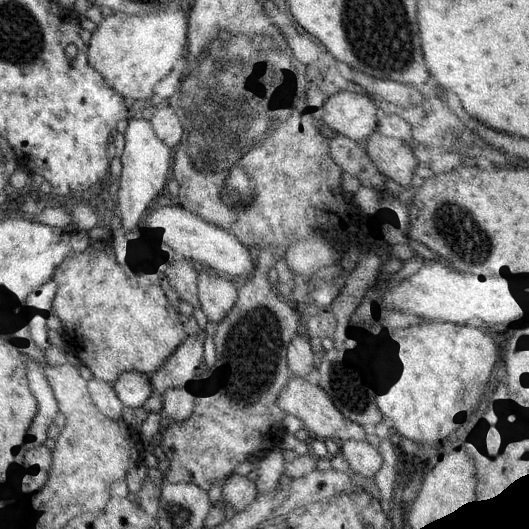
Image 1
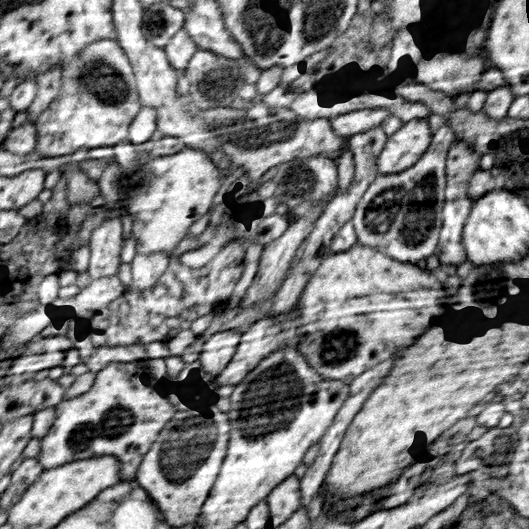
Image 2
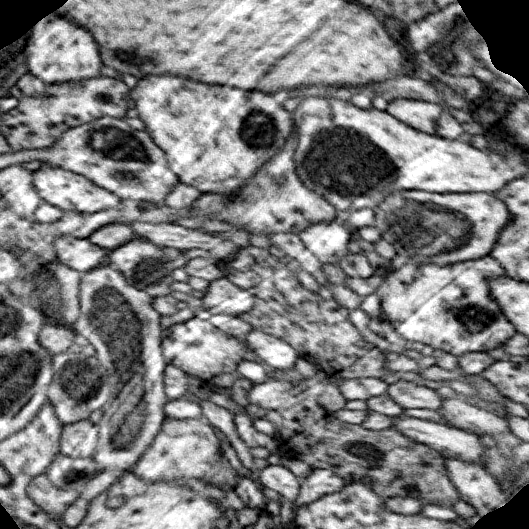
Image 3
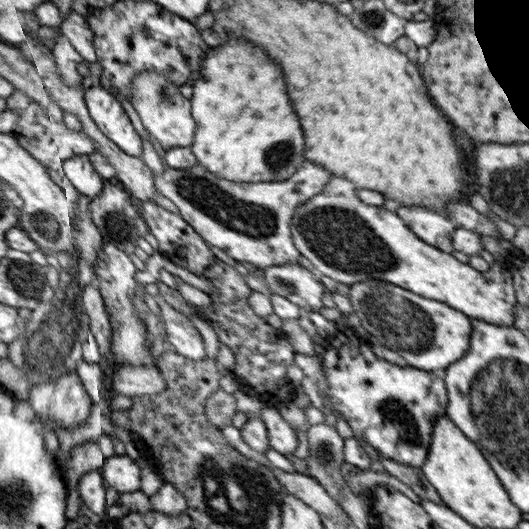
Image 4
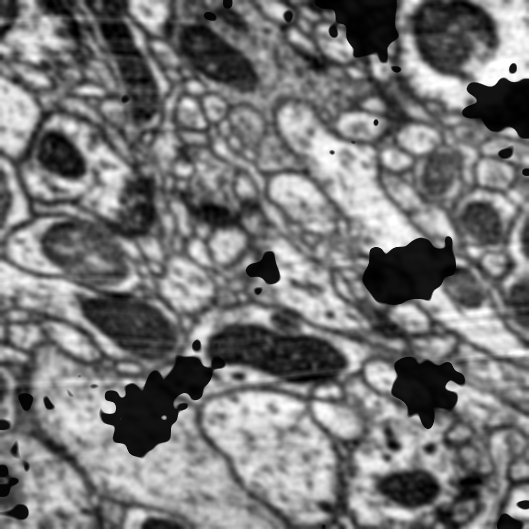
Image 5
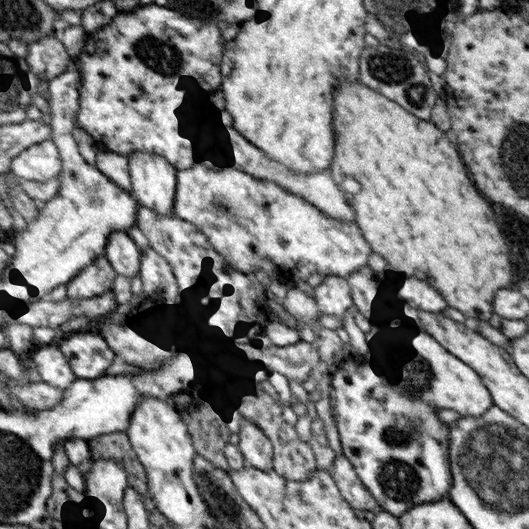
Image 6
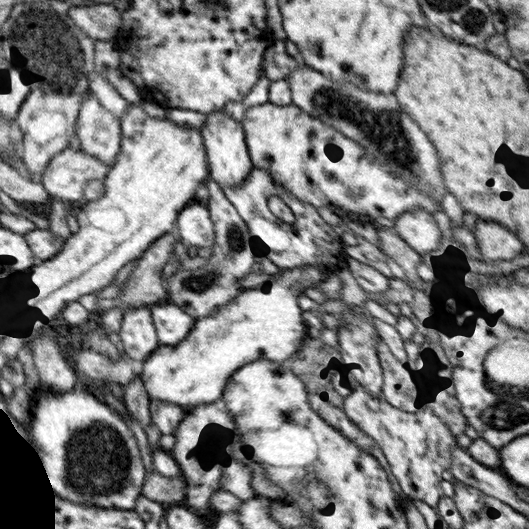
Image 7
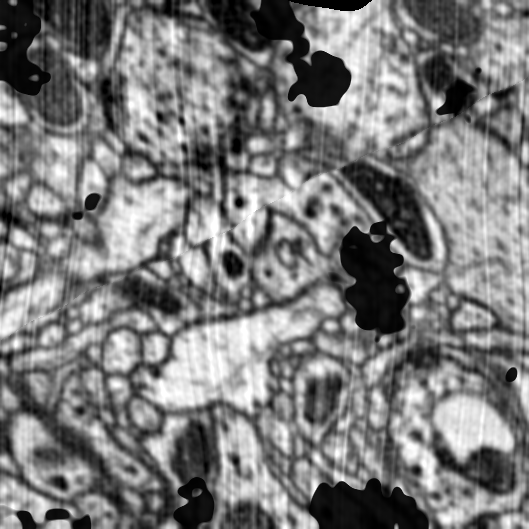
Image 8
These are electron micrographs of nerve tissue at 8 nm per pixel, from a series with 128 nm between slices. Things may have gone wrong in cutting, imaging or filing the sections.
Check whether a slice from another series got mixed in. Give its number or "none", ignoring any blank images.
1

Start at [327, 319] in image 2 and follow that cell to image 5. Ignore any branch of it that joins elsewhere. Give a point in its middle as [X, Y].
[284, 457]

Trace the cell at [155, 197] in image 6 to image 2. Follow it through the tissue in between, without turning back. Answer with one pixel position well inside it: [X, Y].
[412, 139]

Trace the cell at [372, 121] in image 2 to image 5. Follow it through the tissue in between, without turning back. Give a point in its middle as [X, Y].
[411, 319]

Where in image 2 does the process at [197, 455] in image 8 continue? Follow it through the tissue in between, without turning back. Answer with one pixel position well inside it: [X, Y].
[12, 194]

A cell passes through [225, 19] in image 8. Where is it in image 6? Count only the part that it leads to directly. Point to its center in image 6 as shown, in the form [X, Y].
[208, 4]

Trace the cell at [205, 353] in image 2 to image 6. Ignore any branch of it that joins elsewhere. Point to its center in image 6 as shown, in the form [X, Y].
[333, 296]

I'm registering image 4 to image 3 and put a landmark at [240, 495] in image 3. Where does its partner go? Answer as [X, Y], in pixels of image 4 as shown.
[79, 504]

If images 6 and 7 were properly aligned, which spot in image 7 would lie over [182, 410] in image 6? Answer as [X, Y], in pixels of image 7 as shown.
[276, 351]

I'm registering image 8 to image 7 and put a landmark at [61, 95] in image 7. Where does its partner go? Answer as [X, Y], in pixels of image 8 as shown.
[53, 128]

